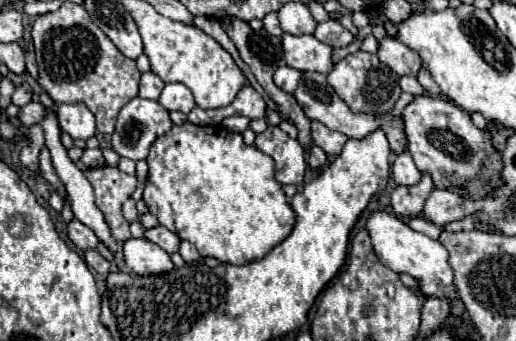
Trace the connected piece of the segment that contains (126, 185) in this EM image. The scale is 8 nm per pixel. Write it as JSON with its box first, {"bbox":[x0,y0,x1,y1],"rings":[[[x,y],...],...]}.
{"bbox":[85,166,137,244],"rings":[[[95,166],[85,170],[85,178],[95,190],[95,204],[103,212],[115,240],[119,244],[131,238],[129,224],[121,214],[121,204],[135,192],[137,178],[113,166]]]}

